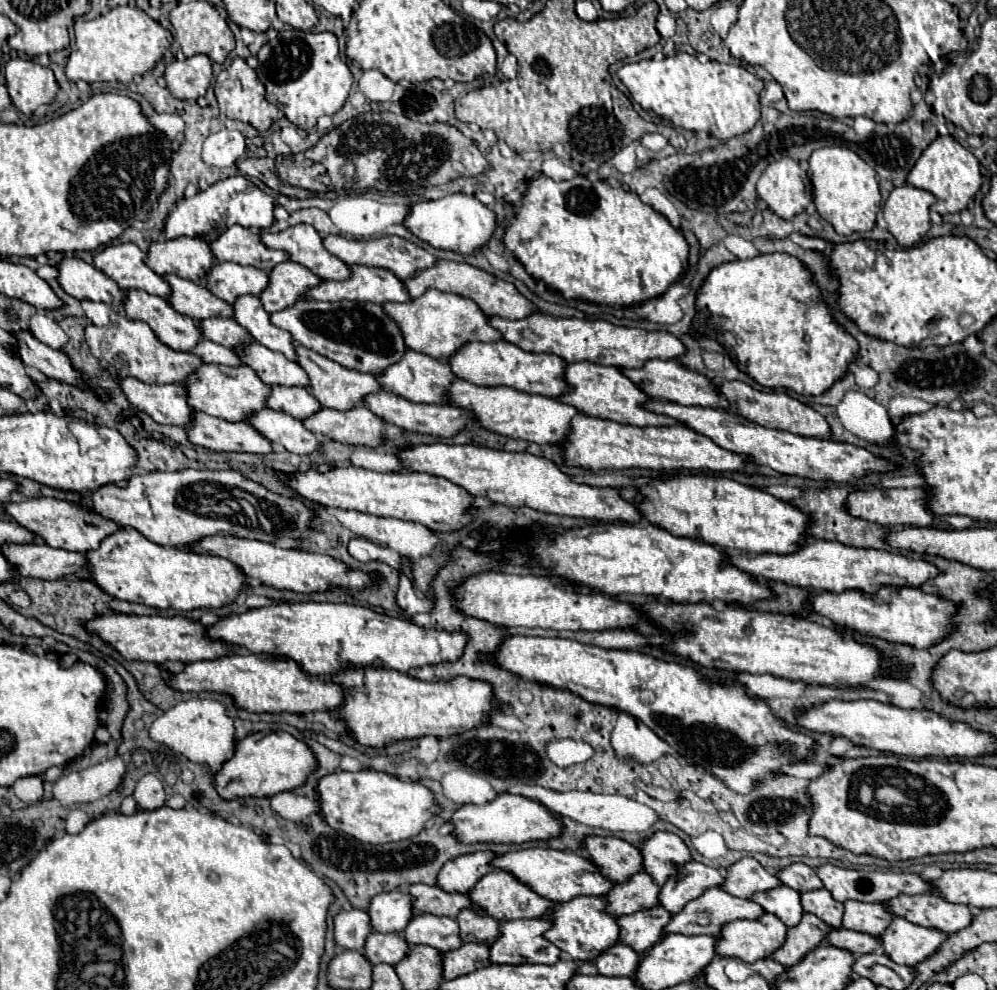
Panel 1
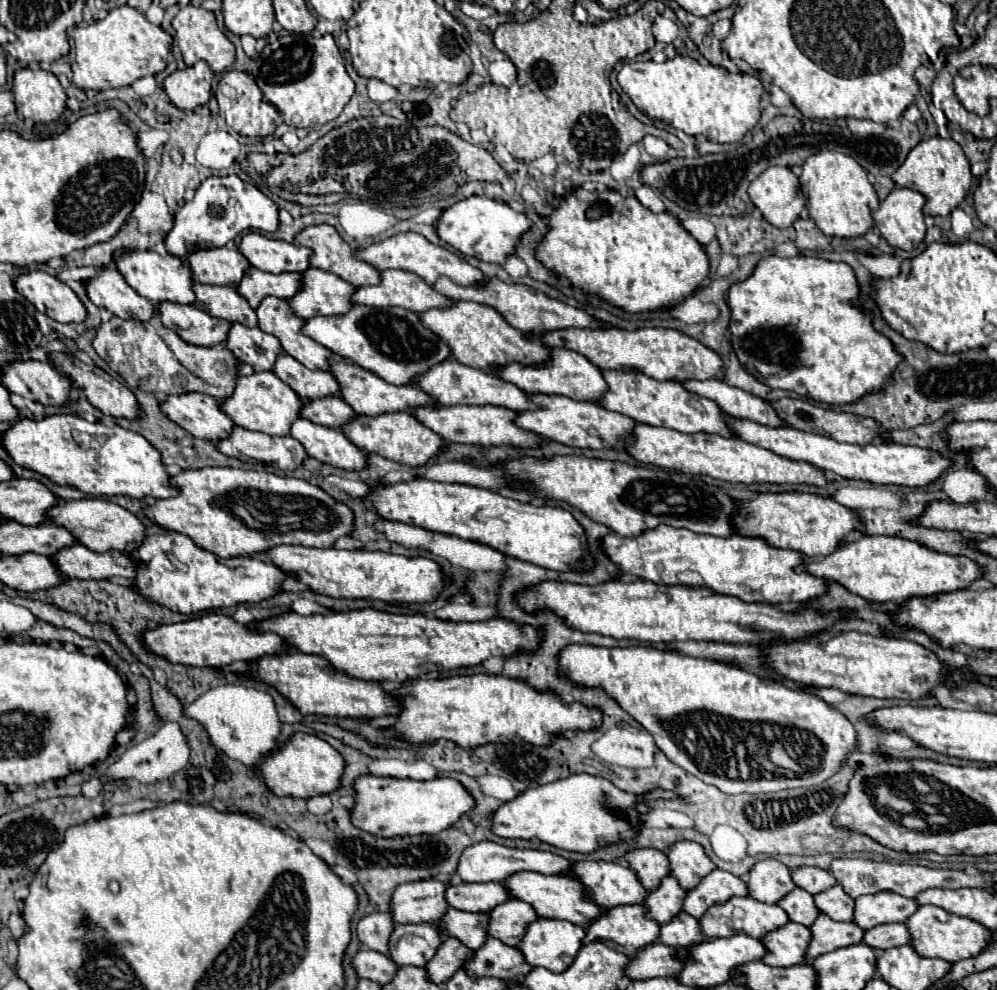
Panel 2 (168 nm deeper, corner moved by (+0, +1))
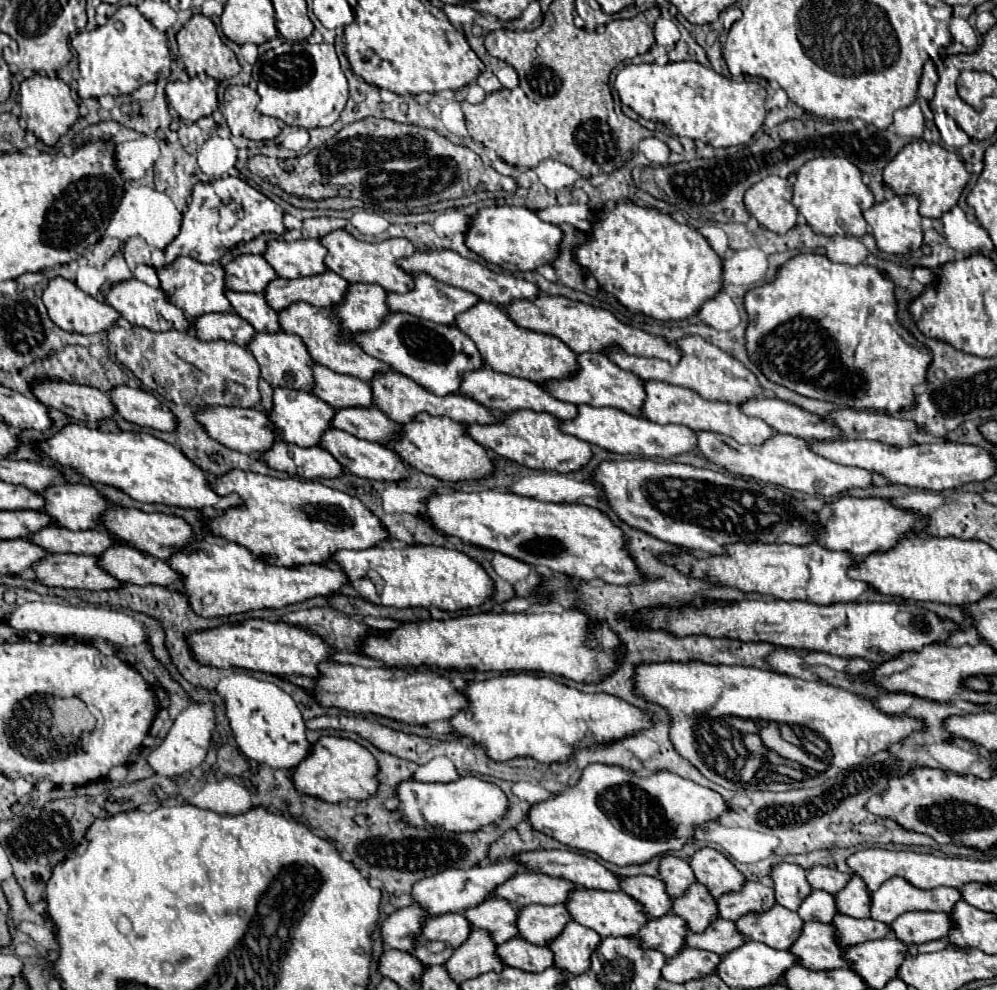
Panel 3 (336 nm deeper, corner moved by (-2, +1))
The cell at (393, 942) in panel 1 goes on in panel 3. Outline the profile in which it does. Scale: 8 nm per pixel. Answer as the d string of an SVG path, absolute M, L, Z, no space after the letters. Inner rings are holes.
M442 914L424 920L412 954L424 966L444 964L468 938L470 924L462 914Z

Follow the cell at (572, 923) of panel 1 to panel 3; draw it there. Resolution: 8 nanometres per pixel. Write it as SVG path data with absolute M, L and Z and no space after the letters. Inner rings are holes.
M668 914L660 918L648 918L646 924L640 926L636 938L640 940L640 948L656 948L658 952L664 952L664 956L674 956L684 948L686 934L688 928L684 920L676 914Z

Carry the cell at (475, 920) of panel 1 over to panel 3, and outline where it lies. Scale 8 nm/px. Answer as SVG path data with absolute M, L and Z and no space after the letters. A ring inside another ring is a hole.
M530 904L518 910L516 928L518 936L522 940L528 940L530 944L544 946L548 940L558 936L566 922L570 922L570 914L566 912L564 904L544 906L544 904Z

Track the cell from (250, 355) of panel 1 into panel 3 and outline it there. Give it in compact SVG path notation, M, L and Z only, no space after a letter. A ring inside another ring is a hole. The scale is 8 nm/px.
M312 364L312 376L312 394L334 408L372 406L372 390L368 382L354 376L336 374L320 364Z

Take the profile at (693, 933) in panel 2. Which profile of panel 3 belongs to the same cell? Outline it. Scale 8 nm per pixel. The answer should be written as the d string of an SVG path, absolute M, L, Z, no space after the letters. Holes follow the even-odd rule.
M720 918L720 920L714 920L708 926L708 932L700 932L700 934L690 932L686 936L686 946L708 950L708 952L716 952L716 954L722 956L722 954L742 946L744 940L746 938L736 930L734 922Z

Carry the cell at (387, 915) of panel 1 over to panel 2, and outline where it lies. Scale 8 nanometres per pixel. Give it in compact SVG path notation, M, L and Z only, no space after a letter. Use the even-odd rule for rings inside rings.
M418 880L418 882L410 882L410 884L402 884L396 888L394 896L392 896L392 916L396 924L412 924L412 922L438 922L444 918L446 910L448 910L448 902L446 902L446 888L450 884L442 882L442 880Z

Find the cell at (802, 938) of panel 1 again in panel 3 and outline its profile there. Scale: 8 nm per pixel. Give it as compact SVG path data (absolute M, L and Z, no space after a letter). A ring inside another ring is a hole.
M836 914L832 920L832 926L836 928L836 936L840 936L840 944L854 946L868 940L886 938L890 934L888 924L876 922L872 918L852 918L844 914Z

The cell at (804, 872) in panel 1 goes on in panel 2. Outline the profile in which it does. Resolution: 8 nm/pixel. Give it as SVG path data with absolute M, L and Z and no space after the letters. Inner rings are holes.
M802 866L796 868L792 872L792 880L796 886L800 886L802 890L810 892L810 894L818 894L824 892L828 888L832 888L836 884L836 878L822 868L812 868L812 866Z

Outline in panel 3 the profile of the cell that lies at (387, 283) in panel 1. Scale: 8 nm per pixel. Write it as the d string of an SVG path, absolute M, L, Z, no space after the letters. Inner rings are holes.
M414 274L414 288L408 290L406 294L396 294L396 292L390 292L386 296L386 306L392 310L392 312L408 312L416 318L424 318L424 320L432 320L432 322L438 322L438 324L452 324L454 322L454 316L472 308L476 302L478 302L478 296L466 292L466 290L460 290L460 288L454 288L454 286L448 286L448 284L442 284L438 280L434 280L432 276L428 274Z

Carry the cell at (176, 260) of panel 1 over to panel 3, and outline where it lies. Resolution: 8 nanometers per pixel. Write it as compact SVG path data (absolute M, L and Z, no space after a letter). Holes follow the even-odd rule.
M242 254L230 260L224 266L224 272L226 290L234 292L264 292L266 284L276 278L276 272L264 260L264 256L254 254Z

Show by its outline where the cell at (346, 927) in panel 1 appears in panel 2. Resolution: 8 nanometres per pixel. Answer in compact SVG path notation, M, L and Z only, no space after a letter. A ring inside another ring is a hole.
M376 912L370 916L364 916L358 922L358 938L362 944L366 944L372 950L388 952L390 934L394 932L394 920L390 912Z

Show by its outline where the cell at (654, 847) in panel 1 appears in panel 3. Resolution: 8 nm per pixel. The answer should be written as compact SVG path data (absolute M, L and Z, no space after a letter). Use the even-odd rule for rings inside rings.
M714 848L698 850L688 864L696 876L696 882L704 884L714 898L730 890L740 890L744 884L742 872L738 872L734 864Z

